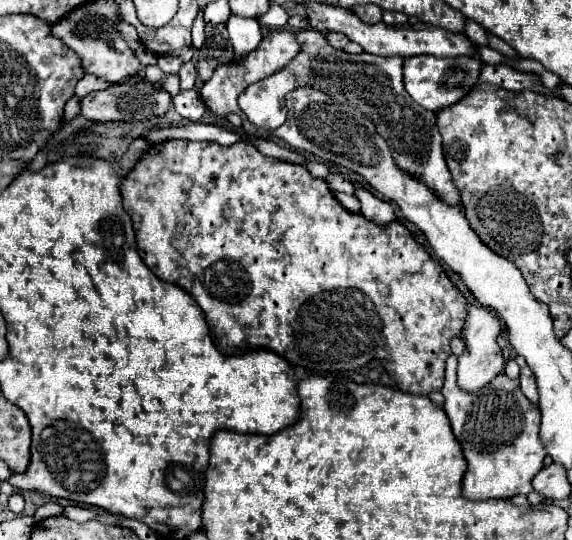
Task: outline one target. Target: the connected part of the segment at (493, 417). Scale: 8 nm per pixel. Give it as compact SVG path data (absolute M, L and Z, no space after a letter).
M447 358L443 396L451 420L455 438L463 448L467 460L467 472L463 476L461 494L469 500L487 500L487 498L511 498L515 494L529 494L533 476L543 468L547 456L539 440L539 408L531 404L519 388L519 380L509 380L505 374L499 374L489 386L479 392L465 392L457 386L455 378L457 358Z

